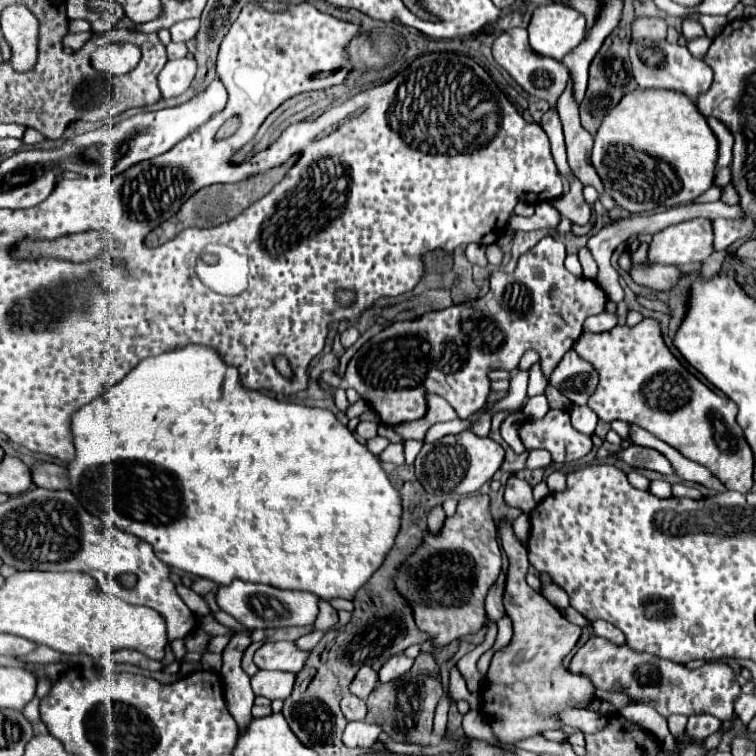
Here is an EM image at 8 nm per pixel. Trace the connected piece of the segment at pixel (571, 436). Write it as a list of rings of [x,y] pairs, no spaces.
[[[550,410],[542,420],[528,420],[518,432],[520,440],[528,448],[548,450],[554,462],[578,460],[592,448],[590,436],[572,428],[570,414],[566,410]]]

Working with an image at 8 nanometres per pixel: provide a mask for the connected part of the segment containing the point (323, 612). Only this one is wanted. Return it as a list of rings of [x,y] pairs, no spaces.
[[[320,600],[318,606],[320,606],[320,614],[318,614],[316,622],[314,622],[314,628],[326,632],[328,628],[332,628],[338,622],[338,612],[326,600]]]

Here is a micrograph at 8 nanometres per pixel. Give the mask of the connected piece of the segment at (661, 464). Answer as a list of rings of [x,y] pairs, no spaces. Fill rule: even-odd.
[[[628,446],[624,450],[614,452],[616,458],[624,460],[626,464],[634,466],[634,468],[646,468],[646,470],[656,470],[660,474],[674,474],[672,464],[666,460],[666,456],[662,456],[658,450],[652,448],[642,448],[642,446]]]

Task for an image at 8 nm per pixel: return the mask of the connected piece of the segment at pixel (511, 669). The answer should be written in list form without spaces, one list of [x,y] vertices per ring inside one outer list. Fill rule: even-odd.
[[[502,522],[502,548],[508,556],[506,588],[504,588],[504,608],[514,624],[514,636],[508,648],[494,654],[488,670],[488,706],[480,706],[492,726],[498,740],[506,744],[516,744],[518,740],[540,736],[546,730],[562,730],[558,714],[562,710],[572,710],[590,704],[596,698],[594,682],[566,668],[562,662],[574,650],[582,636],[582,628],[568,622],[562,612],[552,606],[542,594],[534,592],[526,584],[528,554],[526,548],[516,540],[512,526]]]

